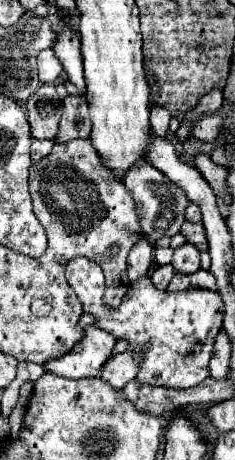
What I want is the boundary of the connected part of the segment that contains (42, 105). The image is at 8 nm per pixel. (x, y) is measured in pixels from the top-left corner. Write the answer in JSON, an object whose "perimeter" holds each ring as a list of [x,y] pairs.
{"perimeter":[[[42,85],[26,101],[30,131],[34,139],[54,139],[62,117],[62,101],[54,85]]]}

